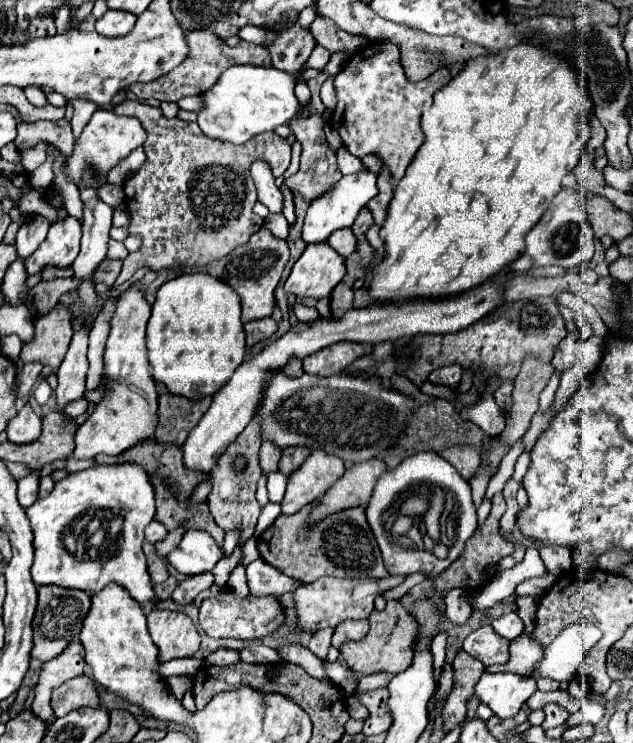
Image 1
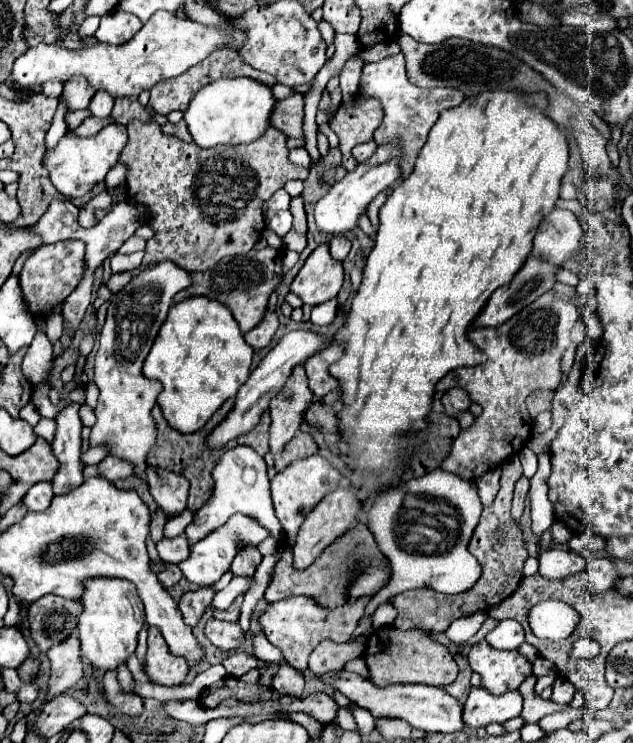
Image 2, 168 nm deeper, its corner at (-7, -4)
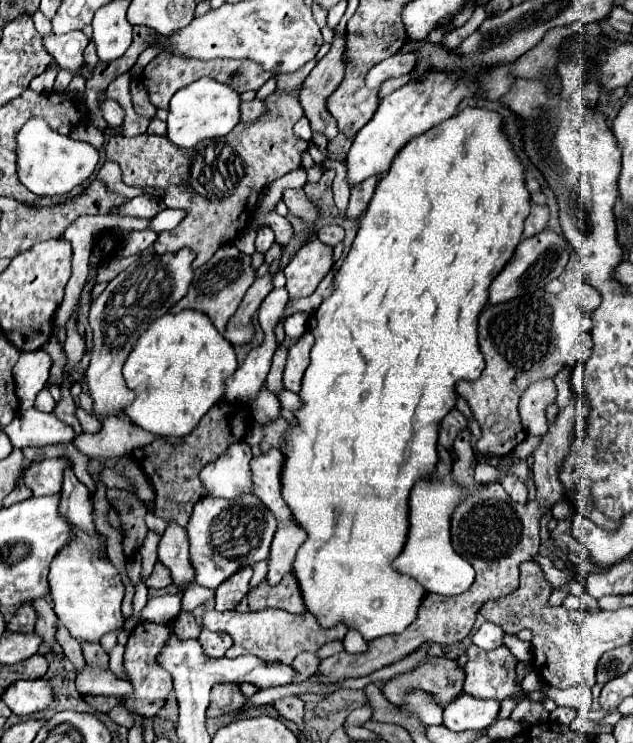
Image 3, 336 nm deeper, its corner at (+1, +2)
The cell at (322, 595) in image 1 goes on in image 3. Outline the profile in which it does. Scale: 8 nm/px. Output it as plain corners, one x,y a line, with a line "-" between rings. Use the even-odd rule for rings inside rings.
264,609
264,611
256,611
256,613
250,613
250,611
248,613
204,611
202,627
210,629
210,631
224,631
234,639
232,649
226,651
228,659
250,653
250,655
256,655
258,659
266,661
266,663
278,661
284,665
290,665
298,657
298,653
302,653
302,651
314,653
330,641
342,641
346,631
348,631
344,625
336,625
332,629
322,629
310,613
292,615
292,613
286,613
282,609

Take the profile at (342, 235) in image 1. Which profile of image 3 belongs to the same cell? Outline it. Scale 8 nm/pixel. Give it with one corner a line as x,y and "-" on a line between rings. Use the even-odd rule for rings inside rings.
326,225
326,227
320,227
320,229
318,229
316,237
318,237
322,243
334,247
336,243
340,243
340,241
344,239
344,229
342,229
340,225

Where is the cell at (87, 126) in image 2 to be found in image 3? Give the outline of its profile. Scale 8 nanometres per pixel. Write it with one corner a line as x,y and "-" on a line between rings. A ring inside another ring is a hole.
106,99
106,101
100,105
100,111
102,111
106,123
108,123
112,129
116,129
116,127
122,125
122,121
124,121
124,109
122,109
116,101

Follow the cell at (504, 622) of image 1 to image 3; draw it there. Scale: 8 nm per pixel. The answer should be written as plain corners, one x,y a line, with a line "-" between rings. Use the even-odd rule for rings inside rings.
484,623
476,633
474,633
474,637
472,637
472,643
474,645
478,645
480,649
496,649
496,647
500,647
502,645
502,635
504,635
504,631
498,627
498,625
494,625
494,623

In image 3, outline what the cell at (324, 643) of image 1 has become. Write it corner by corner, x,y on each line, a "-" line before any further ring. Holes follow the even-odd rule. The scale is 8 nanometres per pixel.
300,653
300,655
296,657
296,661
292,663
292,669
300,675
300,677
298,677
298,683
302,683
302,681
306,681
308,677
312,677
312,675
316,673
318,665
320,665
320,659
318,659
314,653

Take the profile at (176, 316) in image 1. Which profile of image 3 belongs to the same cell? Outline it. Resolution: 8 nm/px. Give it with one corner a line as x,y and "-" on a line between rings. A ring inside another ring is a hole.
180,311
176,315
166,313
156,319
138,339
132,353
124,363
124,379
128,387
136,393
134,403
124,407
124,413
130,421
144,431
164,437
186,437
196,429
200,419
208,413
208,409
222,399
224,395
224,379
230,377
238,367
234,347
214,329
212,321
198,311

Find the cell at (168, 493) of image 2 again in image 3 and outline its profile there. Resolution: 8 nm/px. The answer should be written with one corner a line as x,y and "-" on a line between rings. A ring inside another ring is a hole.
170,523
166,527
166,533
162,535
158,545
158,559
170,569
172,585
176,585
178,589
184,589
194,581
194,569
190,563
188,537
184,527
176,523

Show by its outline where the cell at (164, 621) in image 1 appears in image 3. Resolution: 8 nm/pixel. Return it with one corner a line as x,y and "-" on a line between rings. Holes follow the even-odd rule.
138,623
134,631
128,637
126,651
124,651
124,675
132,683
134,691
124,697
114,697
114,695
100,695
100,697
84,697
96,711
108,713
116,705
126,707
130,713
136,713
140,717
156,717
158,711
164,707
164,703
170,697
172,691
172,677
168,677
168,671
164,671
156,657
160,655
160,649
164,647
164,641
170,637
170,627
166,625
156,625
156,623

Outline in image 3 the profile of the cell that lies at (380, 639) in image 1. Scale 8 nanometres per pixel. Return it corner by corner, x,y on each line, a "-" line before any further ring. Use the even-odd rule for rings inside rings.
426,657
424,663
416,669
386,681
382,693
392,705
402,707
406,703
406,695
414,689
420,689
424,693
432,693
432,697
436,697
440,705
446,707
462,693
462,685
464,669
456,661
442,657

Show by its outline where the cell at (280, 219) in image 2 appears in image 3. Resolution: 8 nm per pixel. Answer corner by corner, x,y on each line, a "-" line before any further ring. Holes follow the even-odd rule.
268,227
260,229
260,231
258,231
258,235
256,235
256,241
254,241
256,251
266,253
266,251
272,247
272,243
274,243
274,233
272,233

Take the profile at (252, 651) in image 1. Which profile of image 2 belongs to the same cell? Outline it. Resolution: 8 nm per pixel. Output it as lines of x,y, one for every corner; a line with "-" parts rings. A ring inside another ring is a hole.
282,665
278,669
278,673
272,677
272,687
276,691
280,691
282,695
296,695
296,697
300,697
302,689
304,689
304,677
294,667

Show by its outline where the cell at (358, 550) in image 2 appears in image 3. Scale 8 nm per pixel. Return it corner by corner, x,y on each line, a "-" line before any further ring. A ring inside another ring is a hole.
288,573
276,587
270,587
266,581
262,581
262,585
258,589
248,593
248,607
250,607
250,611
260,611
266,607
284,609
288,613
306,611
294,573

